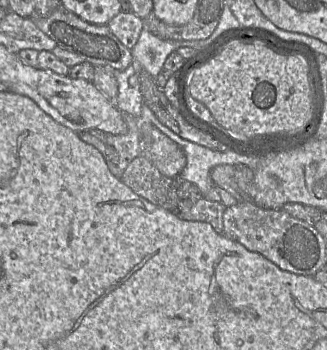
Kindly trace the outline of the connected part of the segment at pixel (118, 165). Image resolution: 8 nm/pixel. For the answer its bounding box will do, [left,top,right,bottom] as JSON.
[78,112,142,179]

